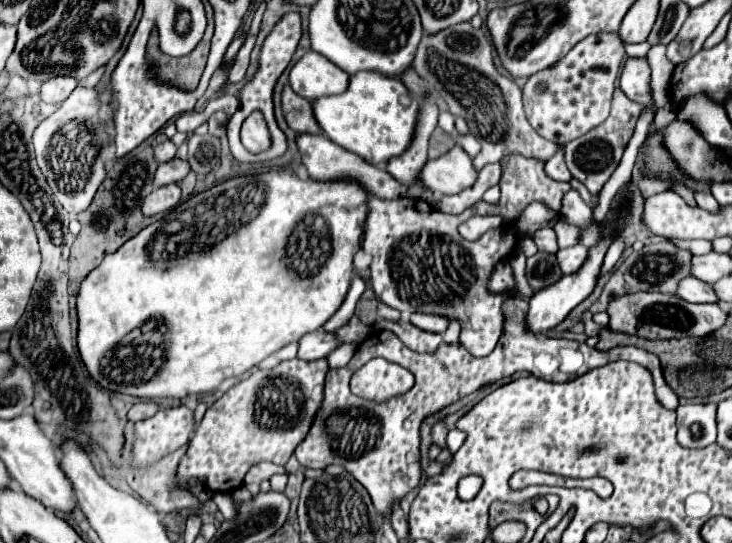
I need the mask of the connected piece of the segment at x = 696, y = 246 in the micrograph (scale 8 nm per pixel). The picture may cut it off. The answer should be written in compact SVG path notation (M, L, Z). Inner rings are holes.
M677 239L671 241L683 251L691 251L691 255L705 255L711 251L711 241L677 241Z

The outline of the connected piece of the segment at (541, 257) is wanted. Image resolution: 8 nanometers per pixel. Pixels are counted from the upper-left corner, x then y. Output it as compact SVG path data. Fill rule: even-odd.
M535 253L527 259L527 281L531 283L533 291L539 291L551 283L555 283L563 273L557 265L555 255L551 253Z

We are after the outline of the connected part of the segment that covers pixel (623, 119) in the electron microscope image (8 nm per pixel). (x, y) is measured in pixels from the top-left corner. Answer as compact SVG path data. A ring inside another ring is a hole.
M617 87L613 93L613 103L611 103L611 113L609 117L595 129L591 129L587 135L569 141L565 147L565 159L567 159L567 167L571 171L571 175L579 181L583 181L583 185L587 185L591 195L597 195L603 187L603 183L611 177L611 173L615 171L615 167L619 165L623 151L627 147L627 141L631 139L637 119L641 115L643 107L639 107L639 103L629 101L623 91Z

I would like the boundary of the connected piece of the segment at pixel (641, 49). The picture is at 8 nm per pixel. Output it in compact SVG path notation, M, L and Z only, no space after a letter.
M623 43L627 57L645 57L649 51L649 43Z

